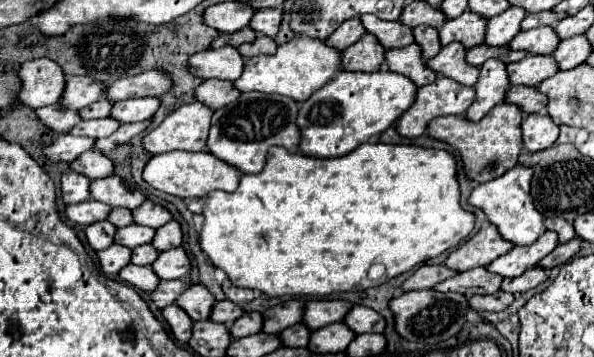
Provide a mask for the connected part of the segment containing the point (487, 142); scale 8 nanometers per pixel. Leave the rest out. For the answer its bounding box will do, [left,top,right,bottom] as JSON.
[427,102,523,184]

